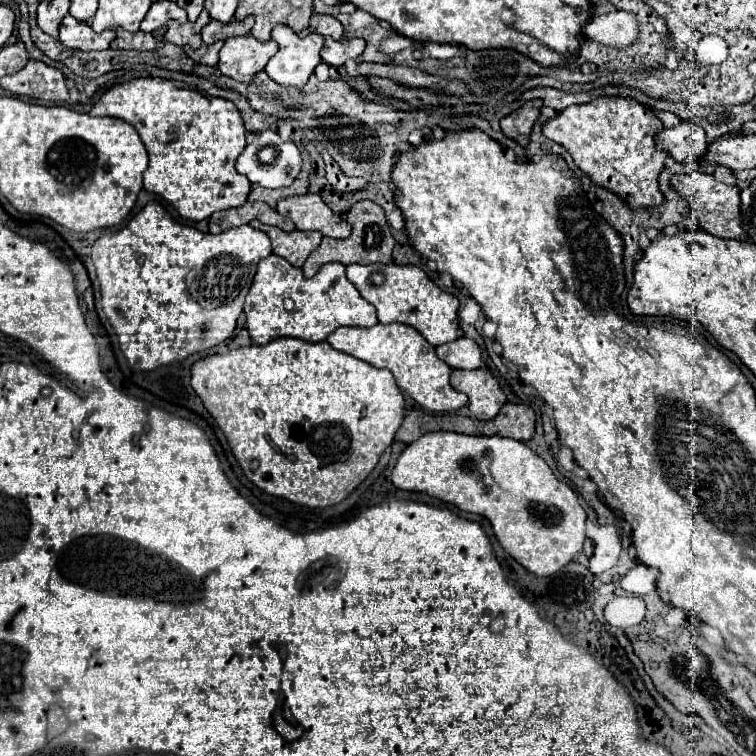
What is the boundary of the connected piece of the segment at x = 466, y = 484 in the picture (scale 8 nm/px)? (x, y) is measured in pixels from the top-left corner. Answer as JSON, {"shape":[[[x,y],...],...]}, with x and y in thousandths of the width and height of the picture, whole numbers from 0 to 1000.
{"shape":[[[594,570],[565,573],[557,581],[546,583],[525,607],[517,636],[522,644],[536,649],[554,649],[570,657],[578,657],[589,665],[597,665],[618,679],[639,681],[649,689],[652,702],[663,718],[663,724],[697,755],[713,763],[729,763],[750,745],[761,742],[771,726],[774,716],[774,676],[761,655],[761,649],[739,636],[726,615],[708,602],[694,586],[671,581],[671,578],[626,578],[607,575]]]}

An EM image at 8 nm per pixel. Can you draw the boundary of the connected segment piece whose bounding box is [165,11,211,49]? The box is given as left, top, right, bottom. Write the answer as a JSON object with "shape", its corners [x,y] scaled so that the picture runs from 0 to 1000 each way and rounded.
{"shape":[[[266,15],[266,20],[263,20],[263,25],[258,28],[258,30],[234,30],[234,28],[224,28],[224,33],[221,33],[221,44],[218,44],[218,54],[224,54],[224,57],[231,57],[231,60],[237,60],[237,62],[245,62],[245,60],[250,60],[253,65],[263,65],[266,62],[266,38],[271,36],[271,30],[276,30],[279,28],[279,22],[276,22],[276,17],[271,17],[271,15]]]}

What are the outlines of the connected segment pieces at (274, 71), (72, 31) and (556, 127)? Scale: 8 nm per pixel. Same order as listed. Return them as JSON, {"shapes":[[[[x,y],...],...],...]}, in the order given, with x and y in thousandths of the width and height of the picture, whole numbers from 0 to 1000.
{"shapes":[[[[380,33],[361,36],[361,52],[366,54],[369,67],[353,83],[351,97],[356,99],[356,104],[374,115],[398,118],[414,99],[417,89],[425,83],[422,67],[430,52],[419,44],[396,49]]],[[[89,20],[78,38],[78,54],[86,62],[102,65],[102,67],[128,67],[128,65],[144,65],[147,54],[152,49],[152,41],[136,41],[126,44],[115,30],[102,28],[99,22]]],[[[792,128],[776,139],[755,139],[718,165],[718,179],[750,197],[761,218],[779,237],[813,253],[835,276],[872,274],[880,261],[872,253],[869,234],[880,221],[882,202],[872,200],[866,181],[877,163],[861,144],[827,128]]]]}

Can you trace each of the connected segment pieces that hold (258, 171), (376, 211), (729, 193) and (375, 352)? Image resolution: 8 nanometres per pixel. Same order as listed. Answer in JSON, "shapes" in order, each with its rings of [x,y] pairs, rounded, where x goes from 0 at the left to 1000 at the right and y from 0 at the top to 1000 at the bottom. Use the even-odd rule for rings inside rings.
{"shapes":[[[[356,171],[345,173],[340,184],[324,194],[324,200],[313,208],[311,216],[311,224],[319,231],[351,250],[382,247],[398,229],[398,221],[401,210],[396,194],[388,187],[372,187],[372,181]],[[348,194],[364,197],[364,210],[358,216],[343,213],[340,205]]],[[[475,266],[470,269],[462,279],[459,279],[459,292],[467,300],[467,308],[459,316],[435,316],[427,313],[422,329],[417,329],[403,351],[401,351],[401,361],[403,366],[414,366],[425,351],[438,348],[438,345],[448,345],[454,351],[464,351],[464,348],[478,348],[478,351],[488,351],[488,348],[515,348],[517,343],[517,332],[522,327],[522,316],[517,311],[517,300],[509,290],[507,276],[493,269],[493,266]]],[[[927,226],[898,229],[888,234],[890,250],[903,258],[914,274],[914,284],[919,287],[922,298],[935,306],[938,311],[956,313],[956,316],[975,316],[980,319],[985,308],[980,308],[980,279],[978,279],[978,250],[954,242],[946,231],[935,231]]],[[[499,427],[496,433],[485,433],[485,435],[480,435],[480,433],[446,433],[433,446],[433,454],[440,462],[456,464],[456,467],[462,467],[462,470],[493,483],[493,485],[515,488],[520,493],[520,499],[525,501],[525,509],[567,544],[594,546],[594,544],[604,544],[607,538],[618,536],[618,525],[612,520],[602,517],[594,507],[597,485],[589,478],[583,478],[575,470],[575,459],[567,456],[557,446],[557,440],[541,430]]]]}

